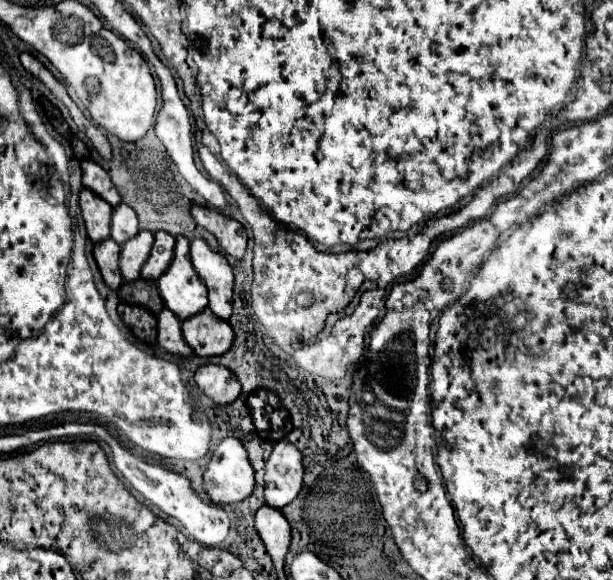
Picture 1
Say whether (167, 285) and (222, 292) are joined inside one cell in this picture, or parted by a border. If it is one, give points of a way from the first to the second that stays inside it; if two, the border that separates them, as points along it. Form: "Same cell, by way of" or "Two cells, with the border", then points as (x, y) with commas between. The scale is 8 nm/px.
Two cells, with the border (191, 242), (190, 257), (192, 265), (200, 276), (201, 282), (204, 283), (208, 290), (209, 305), (207, 308)

